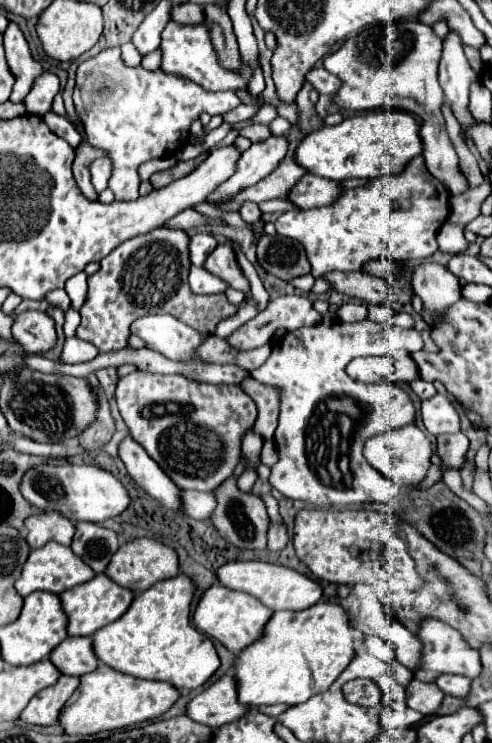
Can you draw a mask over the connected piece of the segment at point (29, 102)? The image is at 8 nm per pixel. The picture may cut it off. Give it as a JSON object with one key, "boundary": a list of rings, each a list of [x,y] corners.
{"boundary":[[[42,72],[40,78],[34,80],[32,90],[28,92],[28,96],[22,100],[22,104],[26,106],[26,110],[30,114],[38,114],[44,116],[50,106],[52,106],[52,98],[58,94],[60,86],[58,86],[58,76],[52,72]]]}

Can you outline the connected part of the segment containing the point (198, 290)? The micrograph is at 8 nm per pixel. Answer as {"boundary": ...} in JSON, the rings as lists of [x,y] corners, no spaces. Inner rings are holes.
{"boundary":[[[190,266],[190,274],[188,274],[188,284],[195,294],[220,293],[225,292],[228,288],[228,284],[216,276],[212,276],[210,272],[206,272],[204,268],[196,268],[196,266]]]}

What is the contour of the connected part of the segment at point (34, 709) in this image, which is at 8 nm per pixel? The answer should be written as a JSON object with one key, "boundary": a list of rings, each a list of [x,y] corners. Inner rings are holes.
{"boundary":[[[62,676],[54,686],[38,692],[30,700],[30,704],[24,708],[20,718],[28,724],[40,724],[40,726],[56,724],[62,706],[72,696],[72,692],[78,688],[78,684],[80,684],[80,678]]]}

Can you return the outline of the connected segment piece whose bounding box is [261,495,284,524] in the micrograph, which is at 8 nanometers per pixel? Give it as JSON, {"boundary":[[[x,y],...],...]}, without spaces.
{"boundary":[[[262,495],[262,500],[267,508],[270,519],[277,524],[284,524],[282,517],[279,514],[278,501],[271,495]]]}

